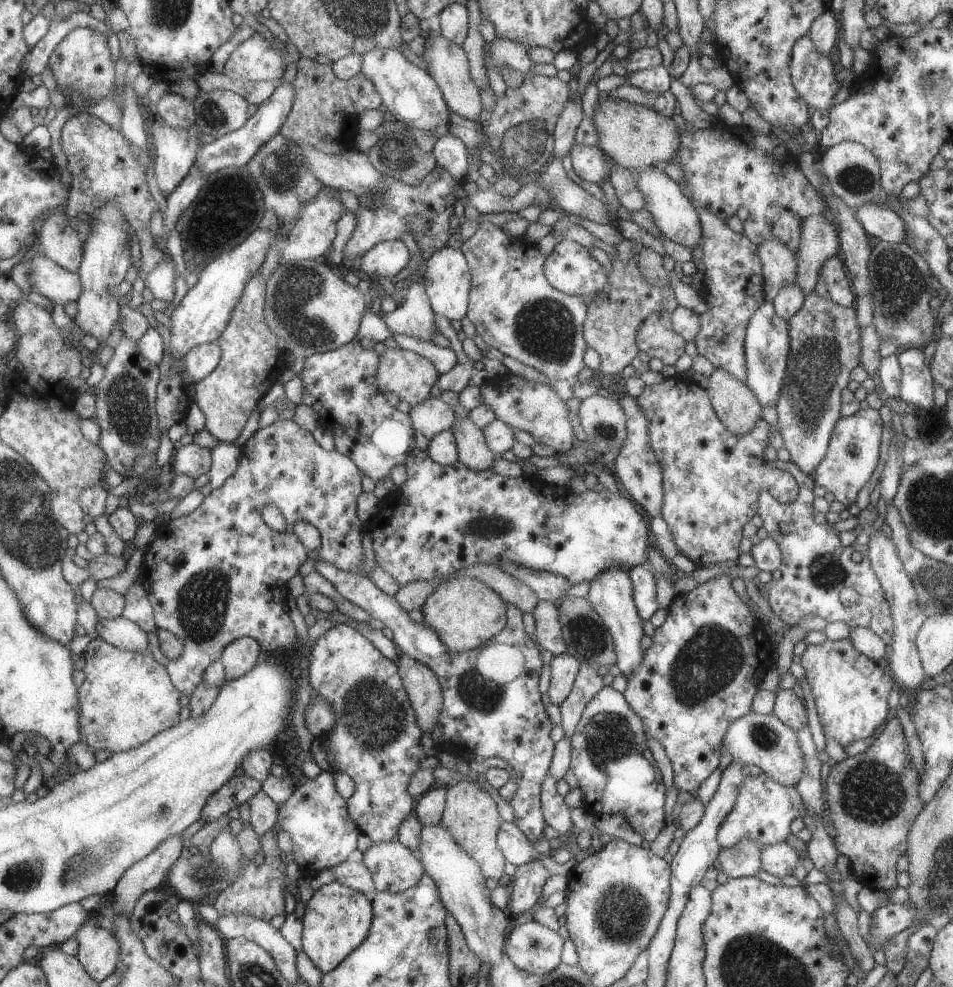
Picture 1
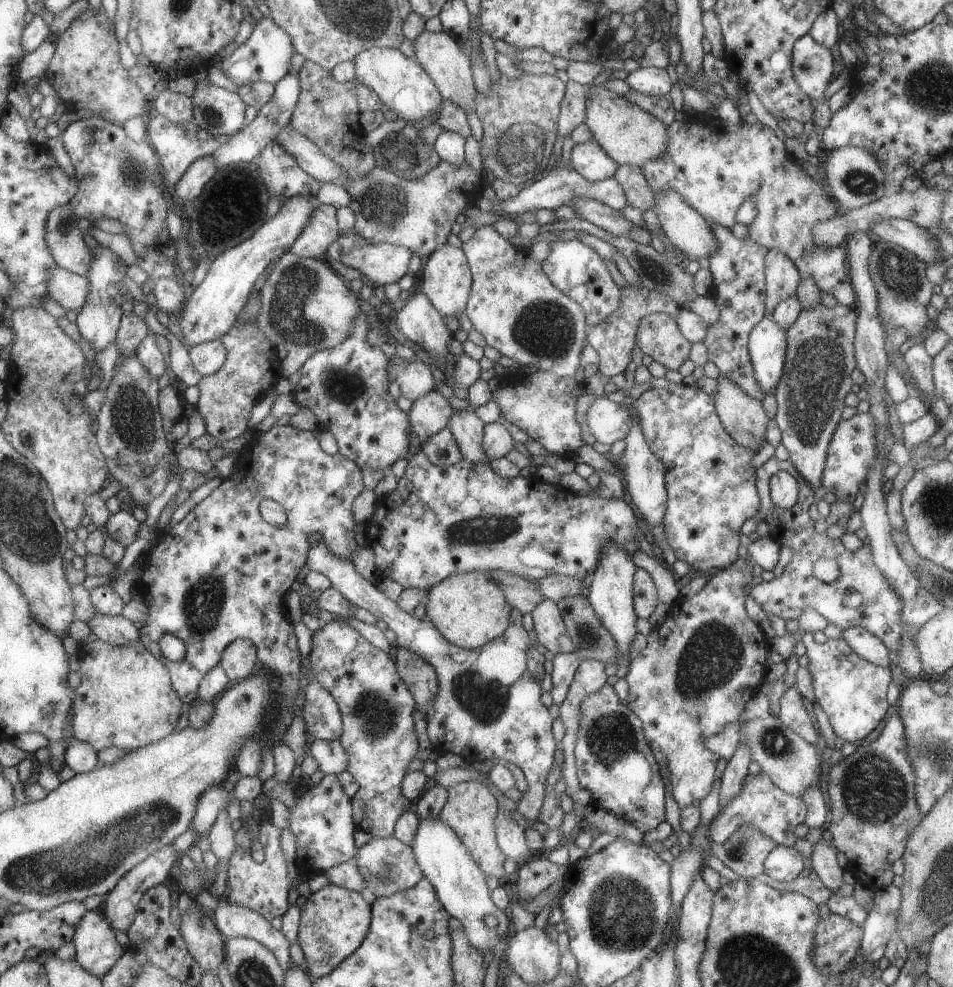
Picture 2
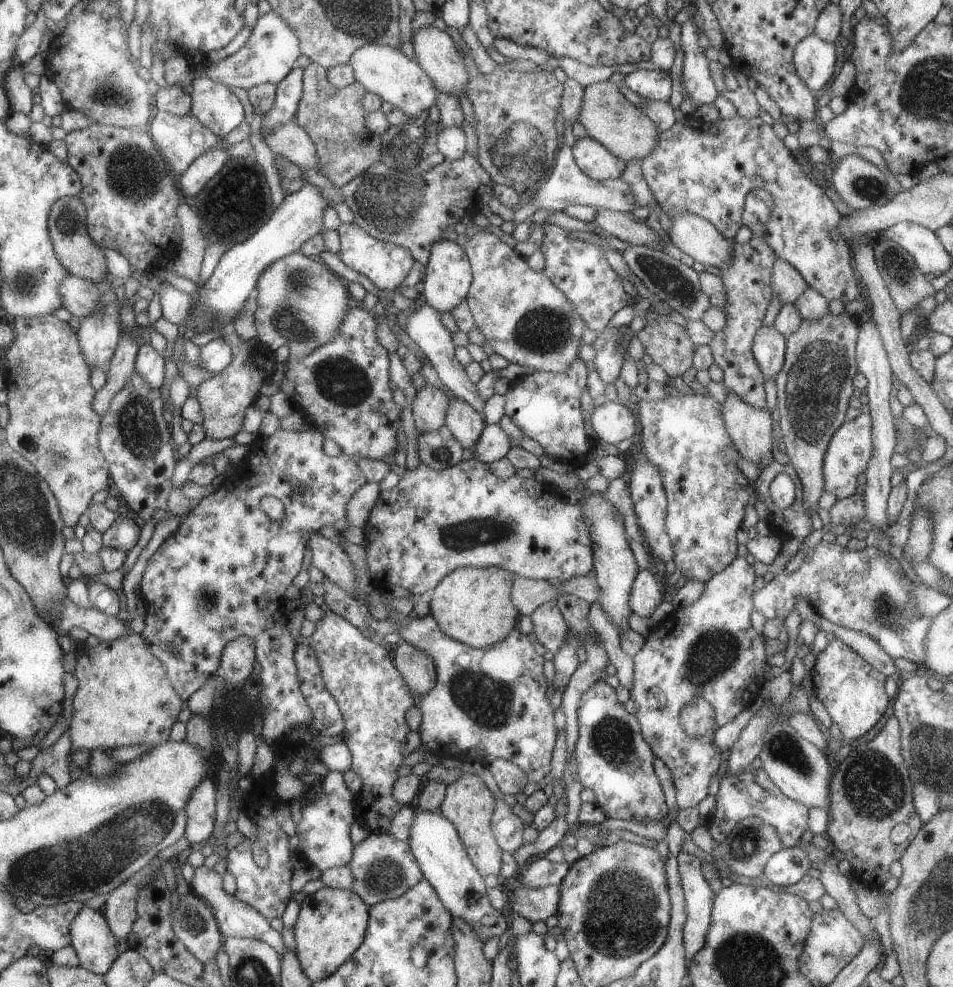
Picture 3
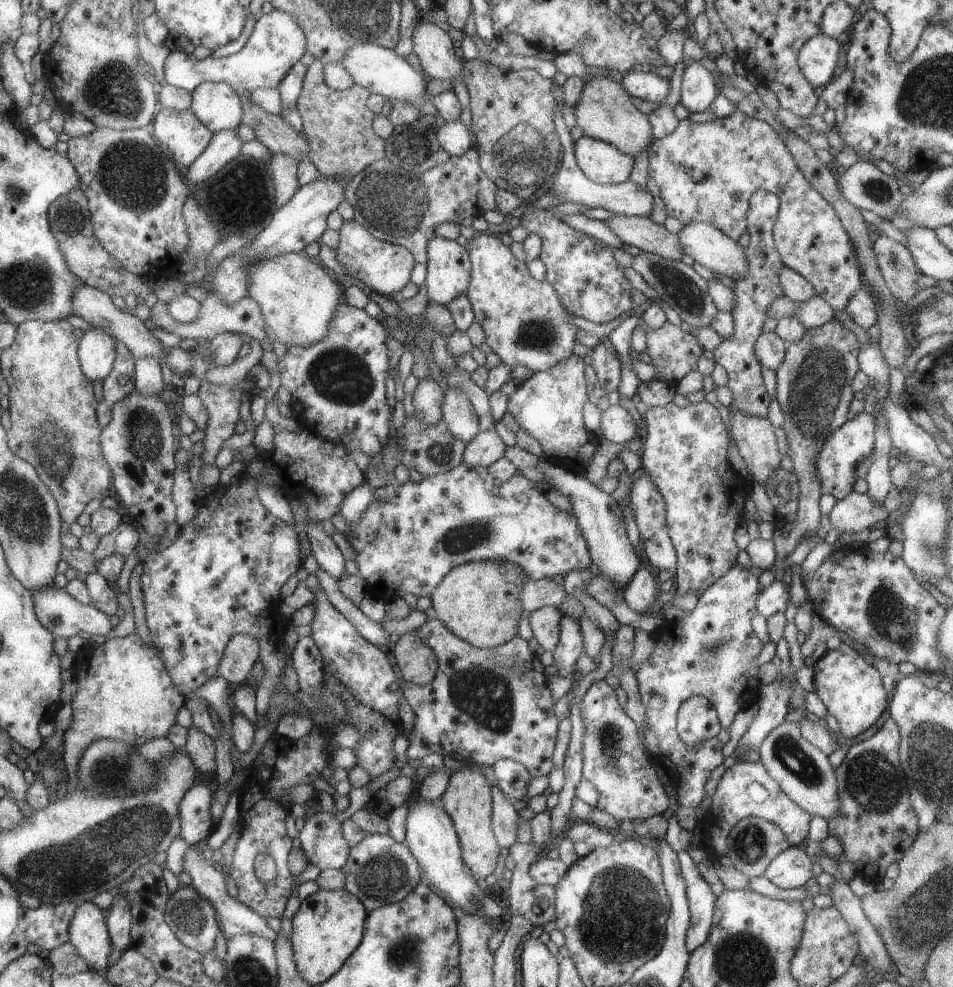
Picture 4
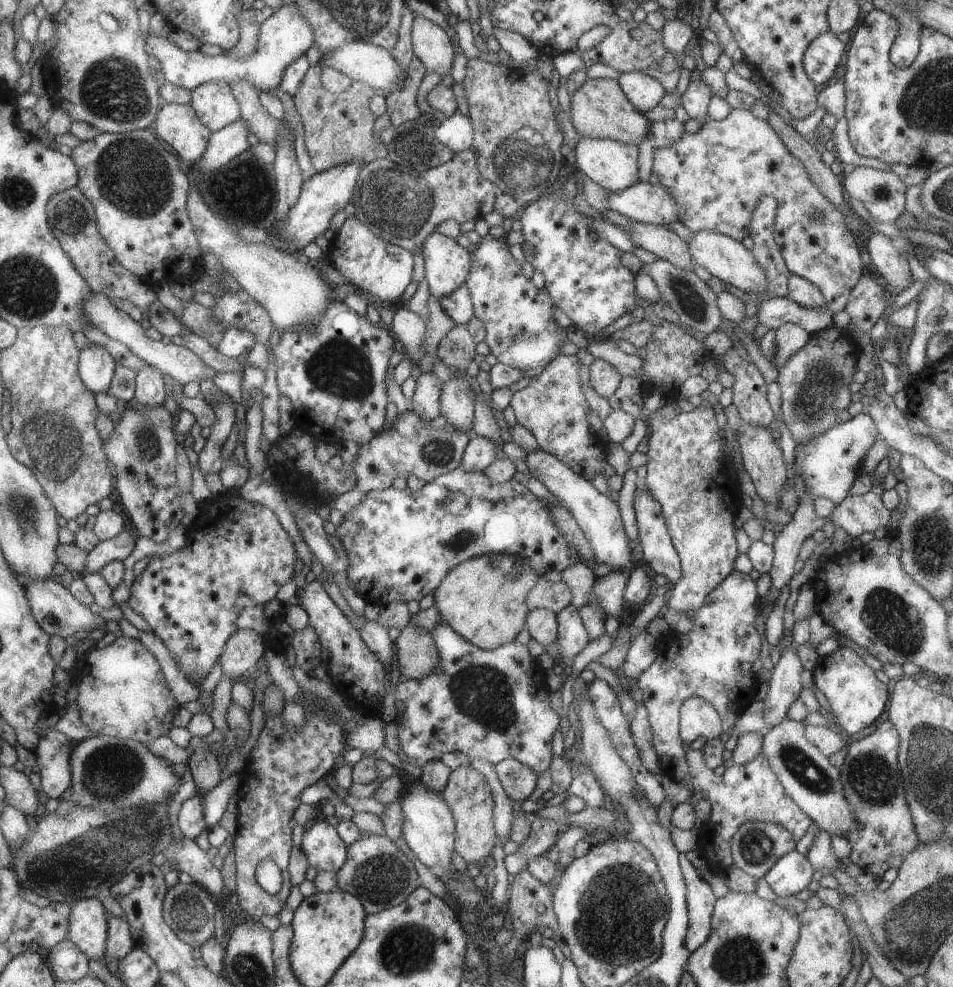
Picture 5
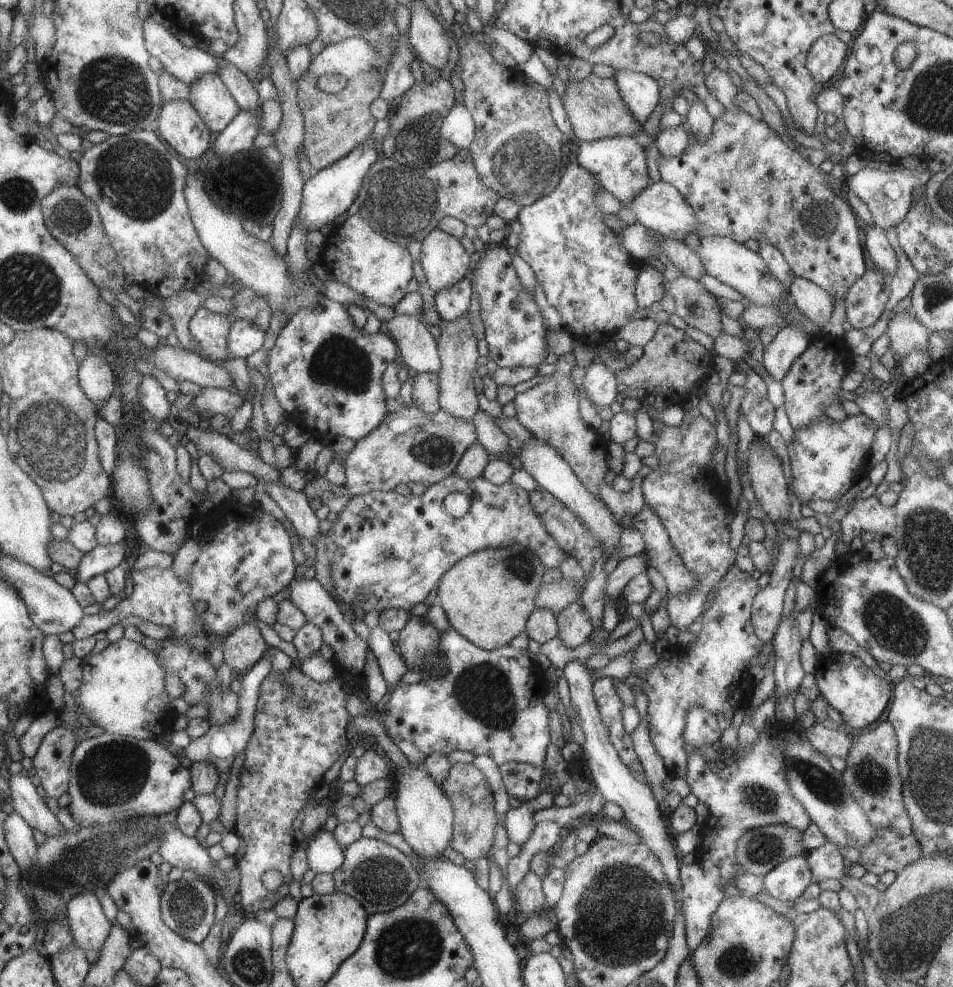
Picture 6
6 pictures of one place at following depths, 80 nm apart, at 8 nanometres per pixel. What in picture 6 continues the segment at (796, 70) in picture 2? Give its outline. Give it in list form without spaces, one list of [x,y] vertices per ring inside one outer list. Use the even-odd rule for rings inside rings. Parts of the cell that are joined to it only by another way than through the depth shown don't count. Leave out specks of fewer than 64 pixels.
[[[834,34],[817,38],[806,54],[806,67],[814,82],[827,82],[837,72],[847,54],[847,43]]]

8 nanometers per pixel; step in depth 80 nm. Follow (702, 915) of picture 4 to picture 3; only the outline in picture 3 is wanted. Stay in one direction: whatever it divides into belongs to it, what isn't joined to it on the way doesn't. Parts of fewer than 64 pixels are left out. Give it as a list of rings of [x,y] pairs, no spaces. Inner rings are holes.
[[[680,850],[675,859],[687,915],[682,926],[682,941],[686,963],[689,964],[691,957],[704,945],[714,893],[703,878],[697,857]]]

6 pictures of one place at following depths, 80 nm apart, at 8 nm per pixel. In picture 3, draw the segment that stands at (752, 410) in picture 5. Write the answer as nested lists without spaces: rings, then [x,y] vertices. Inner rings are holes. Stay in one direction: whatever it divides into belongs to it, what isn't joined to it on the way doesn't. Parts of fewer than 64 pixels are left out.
[[[763,189],[750,190],[745,195],[742,206],[742,224],[751,231],[752,237],[743,244],[732,244],[732,262],[719,267],[718,277],[725,287],[726,313],[724,328],[716,333],[708,344],[713,363],[723,372],[722,383],[731,393],[756,409],[767,410],[765,393],[763,393],[764,376],[756,365],[751,352],[751,343],[755,333],[762,327],[762,320],[769,306],[772,286],[770,283],[772,266],[776,256],[773,249],[766,243],[766,224],[774,200],[771,194]]]

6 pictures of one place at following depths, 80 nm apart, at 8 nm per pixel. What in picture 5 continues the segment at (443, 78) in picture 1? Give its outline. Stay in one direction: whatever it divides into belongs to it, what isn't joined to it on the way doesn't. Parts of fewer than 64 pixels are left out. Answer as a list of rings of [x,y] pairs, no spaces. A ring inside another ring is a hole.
[[[414,15],[410,30],[413,54],[427,71],[443,77],[449,74],[453,60],[453,47],[447,34],[437,24]]]

